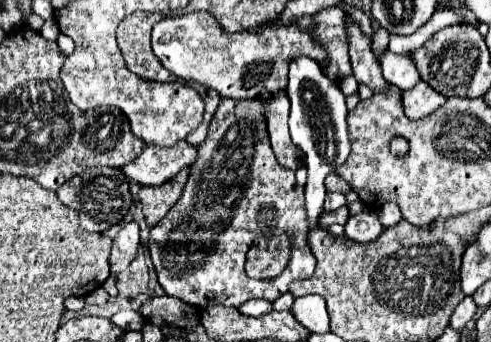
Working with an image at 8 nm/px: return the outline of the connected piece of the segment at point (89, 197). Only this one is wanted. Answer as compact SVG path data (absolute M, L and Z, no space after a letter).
M87 168L59 186L55 194L61 204L79 212L79 224L87 232L105 232L113 224L123 220L131 206L129 180L121 170L115 168Z

